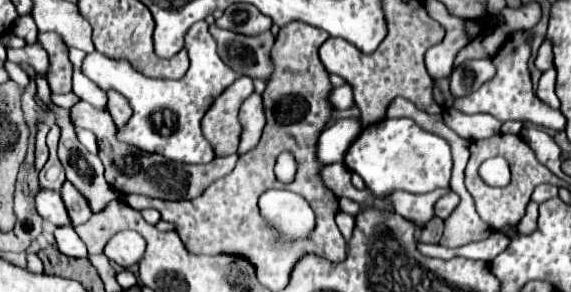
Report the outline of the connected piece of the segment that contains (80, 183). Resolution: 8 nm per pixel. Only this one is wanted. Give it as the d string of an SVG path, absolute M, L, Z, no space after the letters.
M37 75L37 95L39 99L53 111L53 117L55 117L55 125L59 125L61 129L61 139L59 139L59 159L67 171L67 179L89 199L89 205L93 207L93 213L99 213L109 201L113 199L119 199L119 193L105 181L103 177L103 163L99 157L91 155L77 139L77 133L75 133L75 127L73 127L73 121L71 121L71 113L67 109L61 109L59 105L55 105L51 101L51 89L49 89L49 83L45 79L41 79Z

